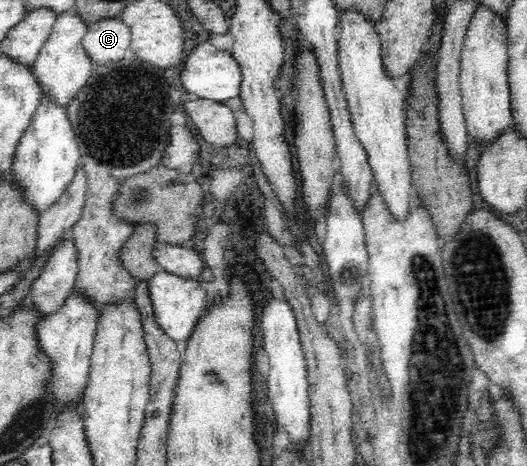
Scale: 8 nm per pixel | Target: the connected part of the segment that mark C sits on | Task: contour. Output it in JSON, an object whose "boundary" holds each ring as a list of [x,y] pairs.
{"boundary":[[[120,16],[100,18],[87,27],[83,44],[94,64],[118,61],[130,54],[130,27]]]}

